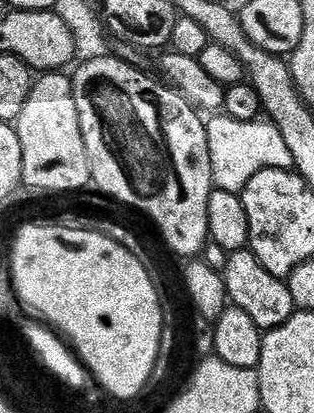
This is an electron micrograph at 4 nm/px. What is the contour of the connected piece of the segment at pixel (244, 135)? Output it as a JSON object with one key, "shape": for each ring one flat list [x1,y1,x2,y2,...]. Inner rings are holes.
{"shape":[[225,115,219,117,219,121,211,120,206,126,212,151,212,171,217,188,241,191,246,188,252,175,265,169,287,168,291,154,286,148,286,140,277,124,269,120,266,122,266,119,241,121]]}

